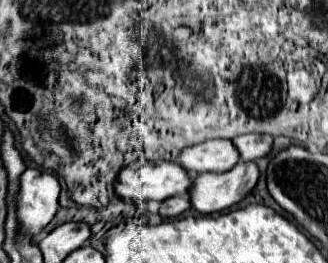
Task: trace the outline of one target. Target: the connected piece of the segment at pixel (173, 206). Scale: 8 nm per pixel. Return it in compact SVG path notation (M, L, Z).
M173 195L173 197L169 197L169 199L165 199L163 203L161 203L161 207L159 207L159 215L161 217L177 217L177 215L181 215L183 211L187 211L191 205L189 205L189 199L187 197L177 197L177 195Z

